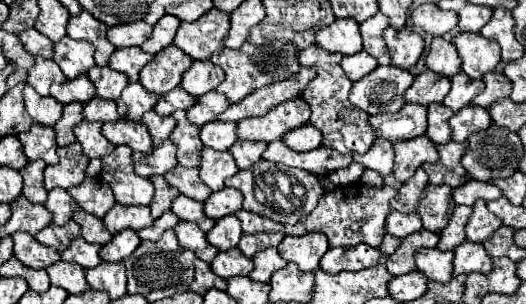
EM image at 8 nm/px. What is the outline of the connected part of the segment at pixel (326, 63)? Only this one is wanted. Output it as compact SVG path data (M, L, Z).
M310 46L310 48L302 50L298 62L302 62L302 66L316 68L316 78L312 78L308 82L302 98L310 104L310 110L312 110L310 124L322 132L322 144L328 142L326 146L338 150L340 154L350 154L350 152L364 154L372 146L376 136L374 136L372 126L368 122L368 114L362 112L360 108L352 106L348 100L348 92L352 88L352 82L348 80L348 76L340 68L340 60L342 60L340 54L330 54L326 50L322 50L320 46Z

